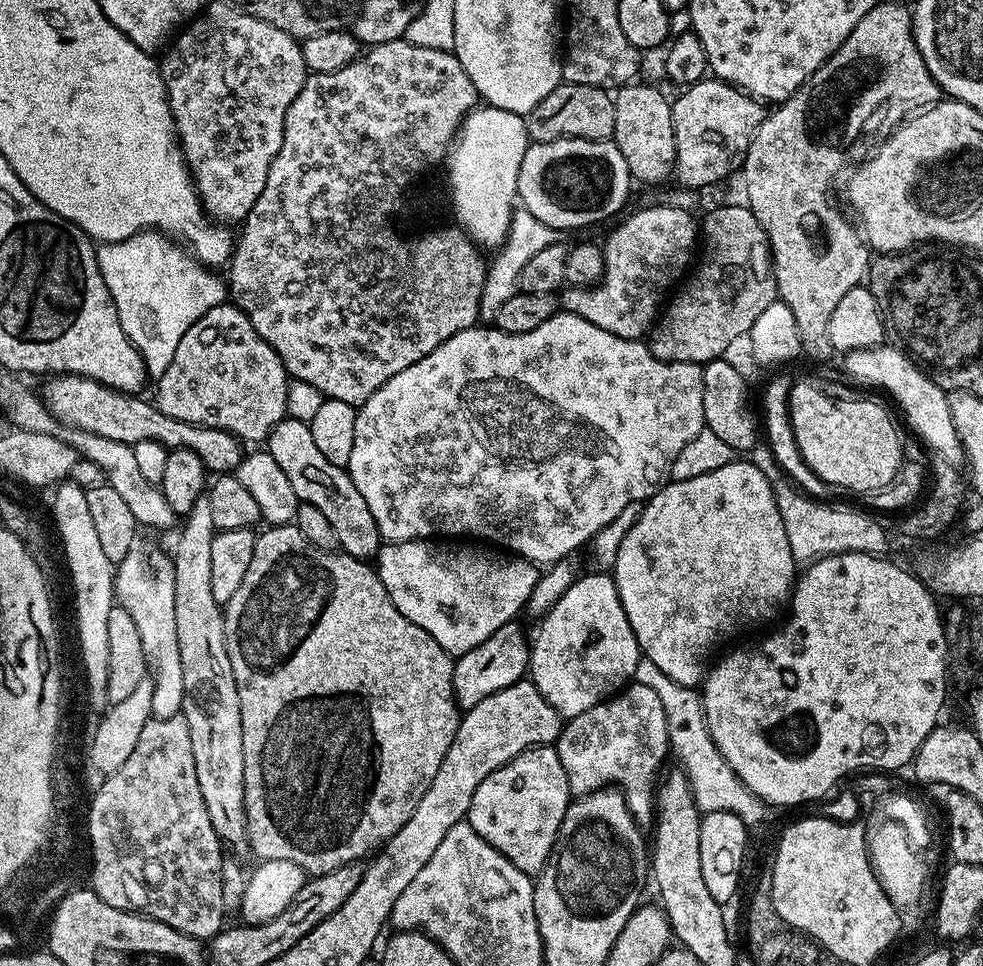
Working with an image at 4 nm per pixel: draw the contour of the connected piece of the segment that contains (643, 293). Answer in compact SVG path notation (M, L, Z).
M656 204L627 216L609 234L608 241L603 241L604 275L591 286L565 287L559 293L558 304L563 311L586 318L586 322L610 330L618 338L640 340L651 333L666 297L693 263L698 248L698 220L672 204Z

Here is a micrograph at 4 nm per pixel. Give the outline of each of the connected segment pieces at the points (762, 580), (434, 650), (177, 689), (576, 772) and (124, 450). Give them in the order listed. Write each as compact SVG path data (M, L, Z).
M733 458L726 466L718 466L718 470L710 470L710 474L698 474L694 478L672 480L663 488L644 501L642 514L638 514L638 522L630 526L626 538L622 538L622 546L618 546L618 558L614 569L616 589L622 602L622 610L626 610L626 618L634 630L634 638L638 642L643 659L654 662L666 678L674 678L687 688L696 688L706 675L708 655L719 644L727 642L731 636L739 634L743 628L751 624L760 624L763 620L772 620L789 603L792 585L798 575L798 562L792 556L790 542L786 538L786 526L782 526L782 514L778 514L778 502L774 502L774 490L766 478L763 467L753 464L748 458Z
M290 523L290 524L278 524L278 525L275 525L275 526L268 526L268 527L265 527L265 529L266 529L266 530L265 530L265 532L264 532L264 533L263 533L263 532L262 532L262 531L261 531L261 532L260 532L260 533L259 533L259 535L257 535L257 538L256 538L256 545L255 545L255 546L254 546L254 558L250 558L250 570L246 570L246 578L242 578L242 586L238 586L238 590L237 590L237 591L236 591L236 593L235 593L235 594L234 594L234 598L230 598L230 602L229 602L229 603L228 603L228 604L227 604L227 605L226 605L226 607L225 607L225 608L224 608L224 633L225 633L225 634L226 634L226 654L230 654L230 666L231 666L231 667L232 667L232 669L233 669L233 670L234 670L234 682L235 682L235 683L236 683L236 685L237 685L237 686L238 686L238 702L239 702L239 703L240 703L240 709L241 709L241 710L242 710L242 762L243 762L243 763L244 763L244 809L245 809L245 810L246 810L246 822L247 822L247 823L248 823L248 839L247 839L247 841L246 841L246 844L247 844L247 847L249 847L249 846L250 846L250 847L252 847L252 852L253 852L253 854L254 854L254 855L256 855L256 856L257 856L257 857L256 857L256 858L255 858L255 859L256 859L256 860L257 860L257 861L260 861L260 862L263 862L263 861L265 861L265 860L285 860L285 861L286 861L286 862L294 862L294 866L302 866L302 870L303 870L303 871L304 871L304 872L305 872L305 873L306 873L306 874L307 874L307 875L308 875L308 876L309 876L309 877L314 877L314 876L321 876L321 875L322 875L322 874L326 874L326 873L327 873L327 872L329 872L329 871L330 871L330 870L338 870L338 869L339 869L339 868L341 868L341 867L342 867L342 866L346 866L346 865L347 865L347 864L355 864L355 863L357 863L357 862L360 862L360 861L363 861L363 860L364 860L364 859L365 859L365 858L364 858L364 857L363 857L363 856L364 856L364 855L366 855L366 856L365 856L365 857L367 857L367 856L368 856L368 855L369 855L369 854L372 854L372 853L375 853L375 852L376 852L376 851L377 851L377 849L379 849L379 848L380 848L380 847L381 847L381 846L383 846L383 844L384 844L384 843L386 843L386 842L387 842L387 840L389 840L389 838L391 838L391 836L393 836L393 834L395 834L395 833L396 833L396 832L397 832L397 831L398 831L398 830L402 830L402 826L403 826L403 825L404 825L404 823L405 823L405 822L407 822L407 821L408 821L408 819L409 819L409 818L410 818L410 814L414 814L414 810L415 810L415 809L416 809L416 807L417 807L417 806L418 806L418 802L422 802L422 794L426 794L426 790L430 790L430 782L434 782L434 774L438 774L438 766L442 766L442 758L446 758L446 750L450 750L450 742L454 742L454 734L455 734L455 733L456 733L456 731L457 731L457 730L458 730L458 726L459 726L459 725L460 725L460 718L461 718L461 715L462 715L462 712L461 712L461 709L459 709L459 708L457 708L457 707L456 707L456 695L455 695L455 694L454 694L454 690L453 690L453 689L452 689L452 666L453 666L453 663L454 663L454 660L453 660L453 657L452 657L452 656L451 656L451 655L450 655L450 654L449 654L449 652L447 652L447 651L446 651L446 649L445 649L445 648L443 648L443 647L442 647L442 646L438 646L438 642L434 642L434 638L430 638L430 634L426 634L426 630L422 630L422 626L414 626L414 622L410 622L410 618L406 618L406 617L405 617L405 616L403 616L403 614L401 614L401 612L400 612L400 611L399 611L399 610L398 610L398 606L394 606L394 602L393 602L393 601L392 601L392 599L391 599L391 598L390 598L390 594L386 594L386 586L382 586L382 578L381 578L381 577L380 577L380 573L379 573L379 572L377 572L377 571L376 571L376 569L375 569L375 567L373 567L373 565L372 565L372 564L371 564L371 563L369 563L369 561L368 561L368 560L359 560L359 559L358 559L358 558L354 558L354 557L353 557L353 556L350 556L350 555L348 555L348 553L347 553L347 552L345 552L345 551L343 551L343 550L329 550L329 549L327 549L327 548L319 548L319 547L318 547L318 546L314 546L314 545L313 545L313 544L312 544L312 543L311 543L311 542L310 542L310 541L308 541L308 540L307 540L307 539L306 539L306 537L305 537L305 536L304 536L304 535L303 535L303 534L302 534L302 530L298 530L298 529L297 529L297 528L296 528L296 526L295 526L295 523Z
M144 542L137 543L135 548L130 550L130 554L126 554L126 558L122 558L122 562L115 565L116 569L116 599L115 603L126 610L126 614L130 614L130 618L134 618L134 626L138 626L138 638L142 638L142 650L146 654L146 658L150 662L150 675L152 678L152 715L155 718L170 718L171 716L181 715L184 707L184 691L182 690L182 658L178 658L178 626L174 623L174 566L172 565L171 555L167 551L163 552L160 548L151 548Z
M635 682L629 683L607 700L590 706L590 710L571 717L561 727L560 737L556 739L554 747L558 754L558 762L562 762L562 770L566 770L568 791L573 797L597 792L599 788L615 786L623 794L630 814L641 829L648 830L653 827L654 813L657 811L658 777L665 767L664 759L669 759L670 756L666 713L662 711L662 702L658 699L658 694L654 694L654 690Z
M79 430L69 431L66 439L69 444L75 448L83 459L90 462L98 462L102 466L106 482L122 499L130 505L130 510L134 513L137 525L148 528L172 528L175 529L178 524L178 517L174 510L170 510L170 502L160 493L159 487L150 482L146 482L134 458L132 445L114 442L110 438L102 438L93 432L82 432Z

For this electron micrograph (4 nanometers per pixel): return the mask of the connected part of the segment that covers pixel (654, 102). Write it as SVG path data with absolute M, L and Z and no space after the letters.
M629 82L615 93L614 134L612 140L626 158L633 181L660 184L676 167L676 139L672 121L672 105L656 88L641 82Z

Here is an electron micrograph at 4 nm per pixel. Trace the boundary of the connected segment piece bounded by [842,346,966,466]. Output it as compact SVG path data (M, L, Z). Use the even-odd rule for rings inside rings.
M888 347L855 348L852 352L843 353L845 374L860 384L885 388L904 411L909 426L924 439L926 447L933 448L941 460L957 466L963 465L966 460L964 447L960 444L958 430L954 430L954 418L950 418L948 392L938 387L931 375L911 355L905 354L899 347Z

